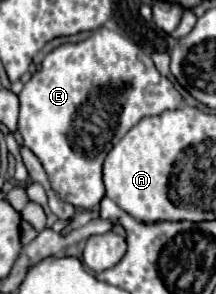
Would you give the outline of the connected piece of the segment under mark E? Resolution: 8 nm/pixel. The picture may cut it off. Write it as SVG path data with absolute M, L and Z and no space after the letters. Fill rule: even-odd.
M106 27L94 31L86 41L60 45L48 53L40 71L32 75L18 97L18 127L24 137L24 145L42 163L54 193L62 201L84 211L98 207L106 195L102 183L102 163L108 151L114 147L114 141L120 141L142 117L160 115L166 109L176 109L184 101L172 81L158 73L152 59L136 43Z

